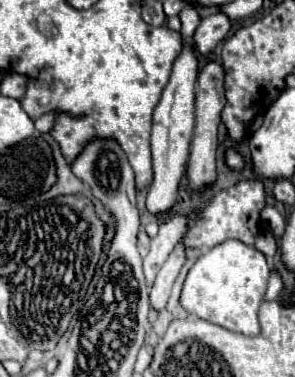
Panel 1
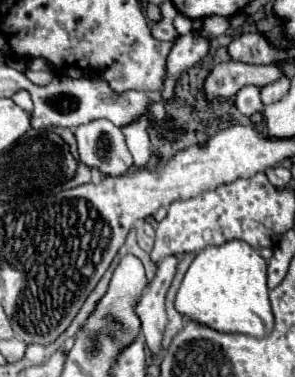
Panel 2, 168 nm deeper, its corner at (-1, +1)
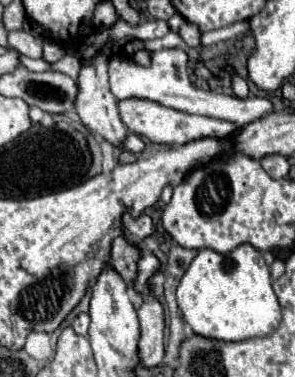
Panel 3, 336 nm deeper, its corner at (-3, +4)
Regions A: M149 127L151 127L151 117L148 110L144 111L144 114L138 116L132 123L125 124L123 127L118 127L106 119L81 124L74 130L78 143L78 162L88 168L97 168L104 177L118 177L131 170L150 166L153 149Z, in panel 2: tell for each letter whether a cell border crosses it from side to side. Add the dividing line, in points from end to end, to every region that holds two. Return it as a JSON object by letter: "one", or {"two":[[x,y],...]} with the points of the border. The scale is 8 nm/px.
{"A":{"two":[[121,127],[120,131],[132,157],[134,169]]}}

